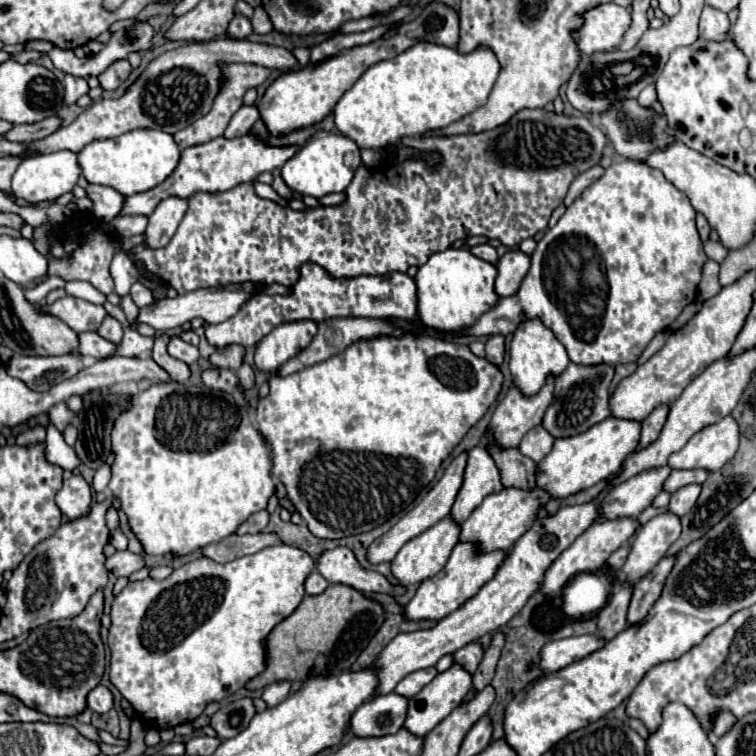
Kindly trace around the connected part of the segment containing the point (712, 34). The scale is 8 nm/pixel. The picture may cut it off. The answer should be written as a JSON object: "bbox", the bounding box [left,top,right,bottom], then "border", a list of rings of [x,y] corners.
{"bbox":[699,4,731,40],"border":[[[705,4],[703,12],[701,12],[701,20],[699,20],[699,36],[705,40],[725,40],[729,36],[731,24],[725,12],[711,8]]]}

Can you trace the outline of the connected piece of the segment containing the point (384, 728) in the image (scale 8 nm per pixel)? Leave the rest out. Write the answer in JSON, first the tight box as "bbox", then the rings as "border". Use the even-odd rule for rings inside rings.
{"bbox":[351,692,407,736],"border":[[[395,692],[389,694],[377,694],[373,696],[369,702],[363,702],[355,714],[351,716],[351,730],[357,736],[385,736],[385,734],[393,734],[397,732],[403,722],[405,722],[405,712],[407,712],[407,698],[399,696]]]}

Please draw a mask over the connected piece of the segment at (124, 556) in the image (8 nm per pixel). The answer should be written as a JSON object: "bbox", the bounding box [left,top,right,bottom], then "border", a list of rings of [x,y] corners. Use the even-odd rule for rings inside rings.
{"bbox":[105,550,145,576],"border":[[[129,550],[125,552],[115,552],[111,558],[105,562],[107,570],[111,570],[115,576],[131,576],[139,568],[145,566],[145,560],[141,554],[133,554]]]}

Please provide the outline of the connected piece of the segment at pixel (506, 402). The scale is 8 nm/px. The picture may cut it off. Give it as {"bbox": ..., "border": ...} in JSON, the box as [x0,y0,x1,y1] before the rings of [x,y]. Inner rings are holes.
{"bbox":[489,376,555,446],"border":[[[547,376],[545,386],[533,396],[525,396],[515,382],[511,384],[507,396],[497,404],[489,424],[501,446],[519,446],[523,434],[541,424],[547,406],[553,400],[553,388],[555,376]]]}

